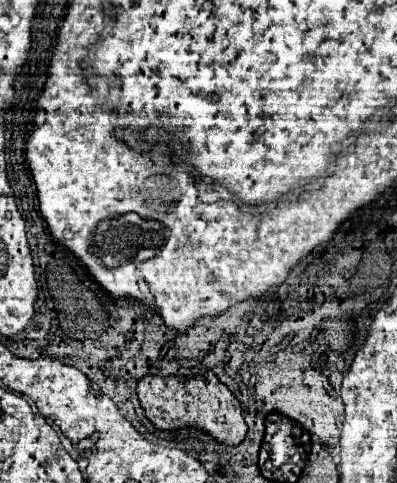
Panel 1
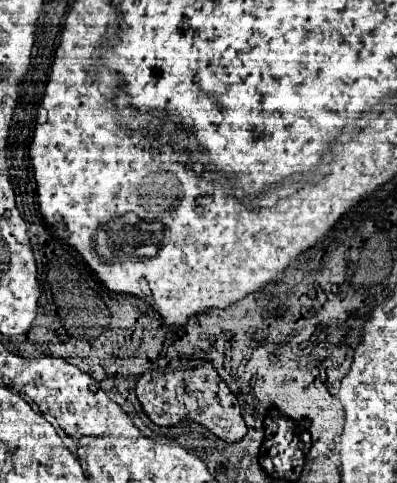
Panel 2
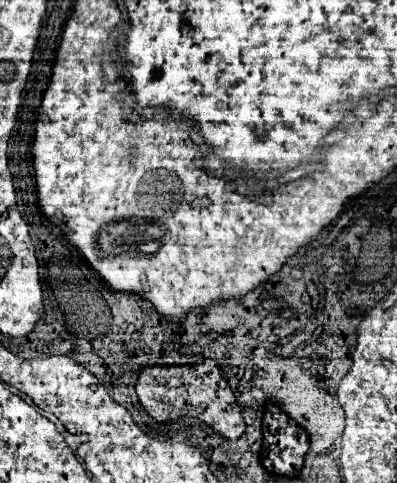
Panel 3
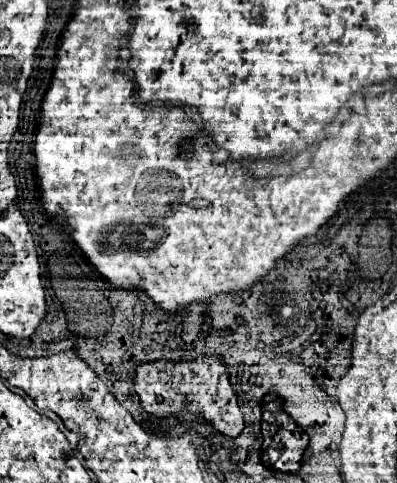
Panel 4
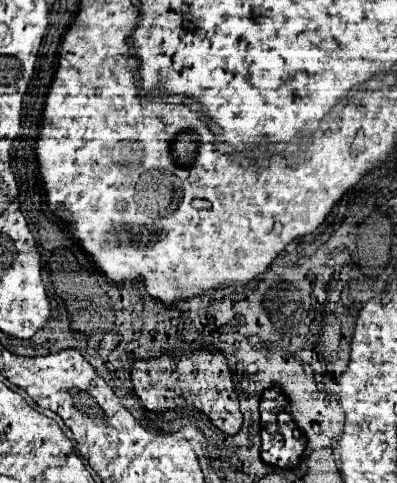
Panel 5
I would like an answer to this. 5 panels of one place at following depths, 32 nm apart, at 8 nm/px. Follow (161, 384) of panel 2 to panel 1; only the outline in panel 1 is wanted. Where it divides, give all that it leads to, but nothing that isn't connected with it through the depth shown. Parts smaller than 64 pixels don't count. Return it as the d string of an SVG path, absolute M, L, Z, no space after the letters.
M208 372L202 378L182 380L178 376L162 378L162 376L144 376L138 382L138 400L144 408L146 418L158 430L178 430L178 428L198 428L210 434L216 442L236 446L246 436L246 422L242 418L240 402L236 396L214 376Z

